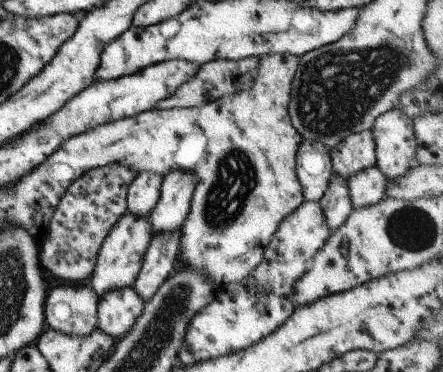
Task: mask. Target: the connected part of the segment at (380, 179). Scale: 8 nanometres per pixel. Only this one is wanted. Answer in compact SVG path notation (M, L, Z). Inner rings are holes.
M376 166L352 176L347 181L352 209L364 209L381 202L388 184L387 178Z

